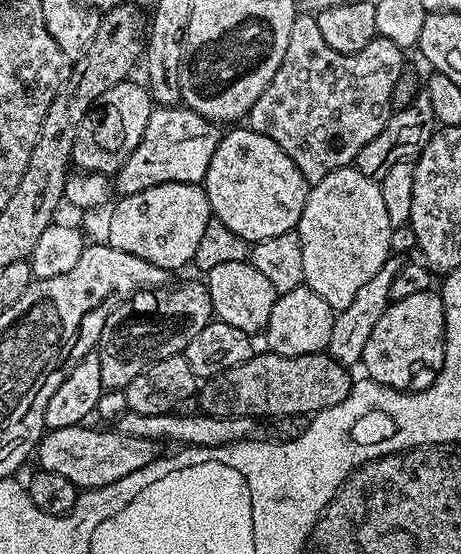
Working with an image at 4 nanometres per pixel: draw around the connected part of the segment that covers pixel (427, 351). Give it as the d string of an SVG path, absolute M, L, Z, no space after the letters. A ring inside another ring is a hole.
M428 290L427 292L415 292L415 296L407 296L398 302L390 301L389 307L383 312L383 316L379 316L379 324L375 324L375 329L371 331L371 337L367 339L367 348L363 348L363 356L360 365L365 366L365 370L370 379L376 385L384 386L393 392L420 392L428 388L428 386L436 383L439 372L445 368L445 300L440 293Z

